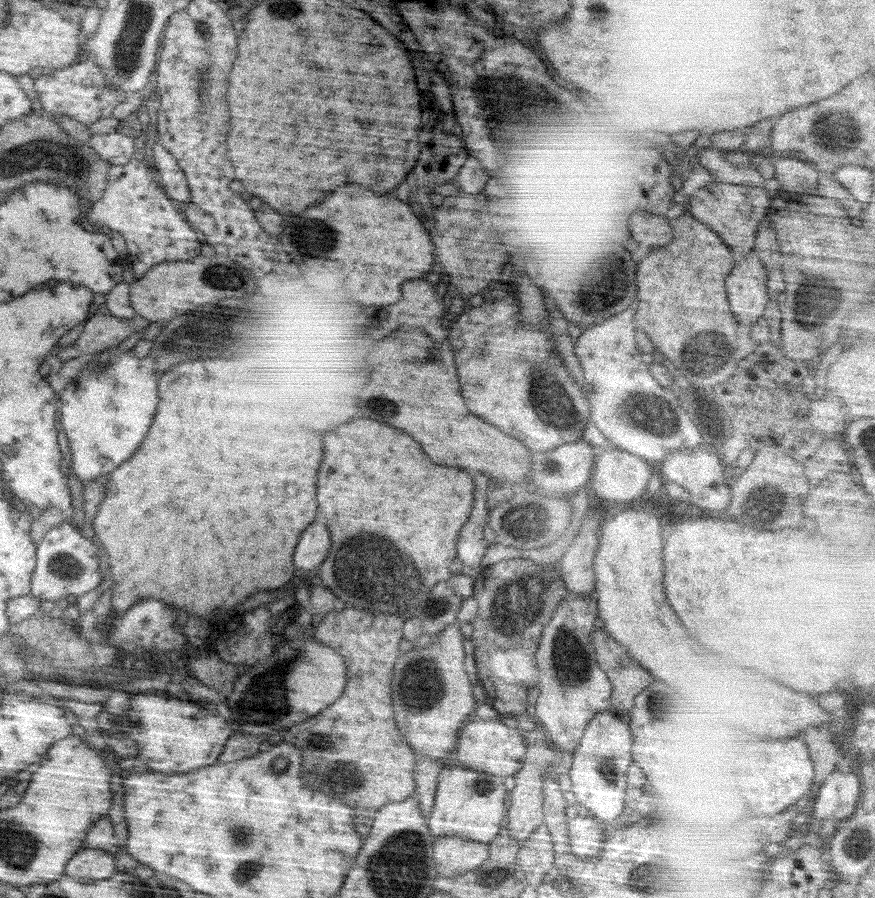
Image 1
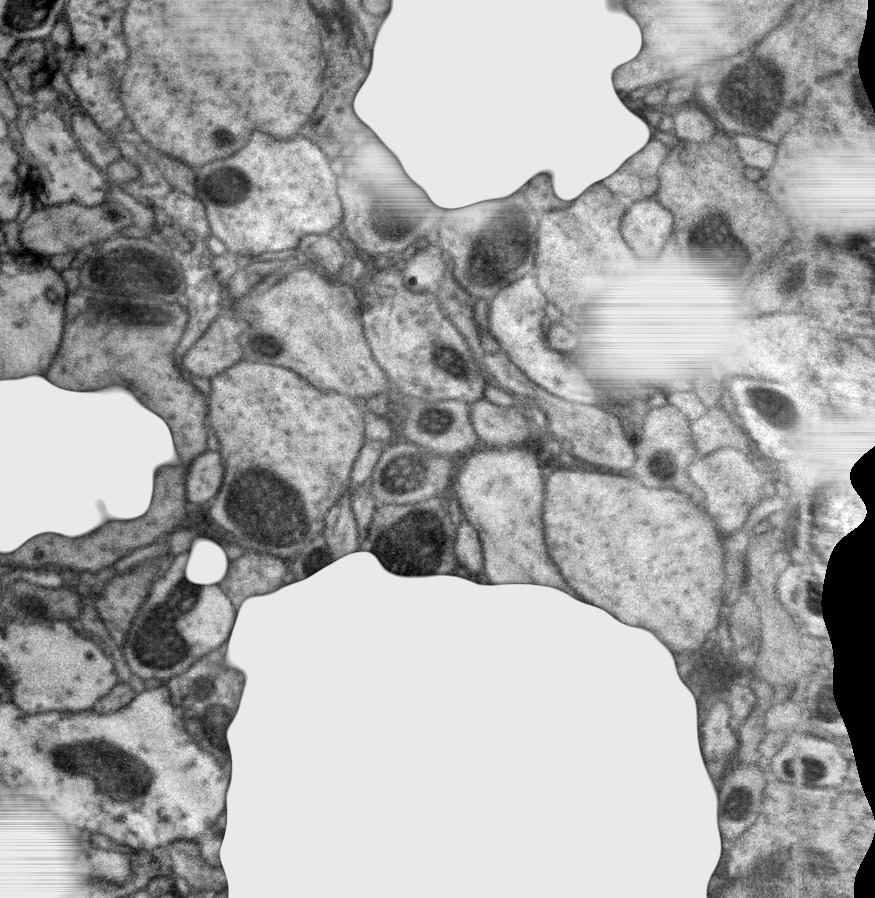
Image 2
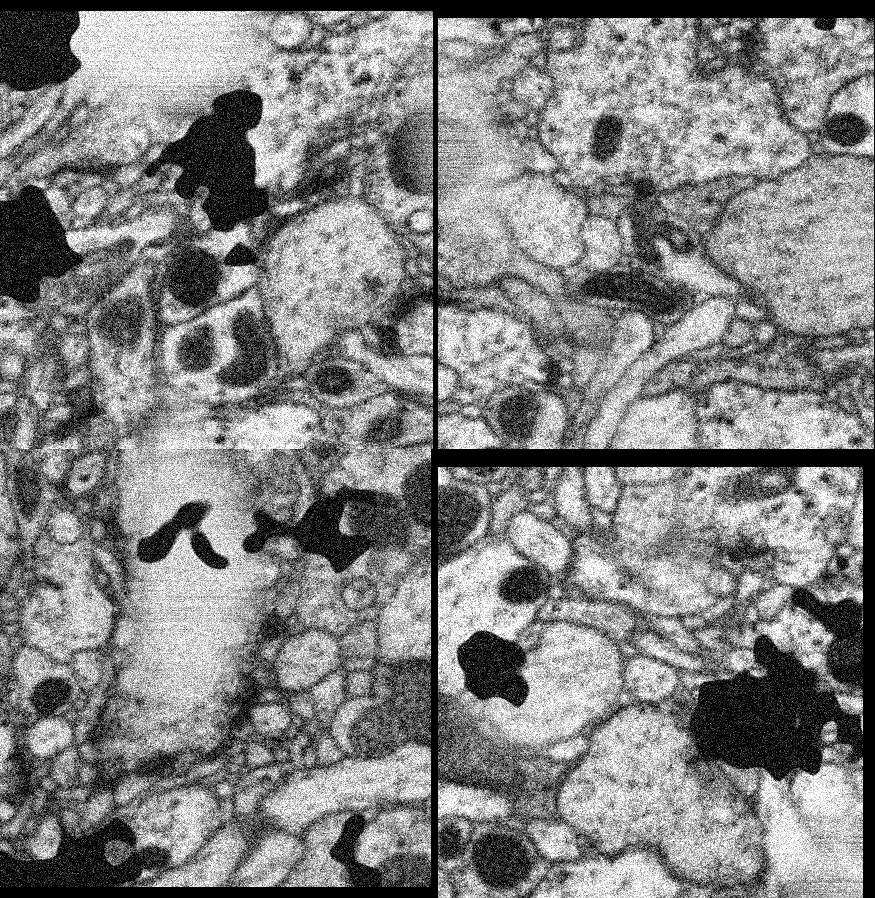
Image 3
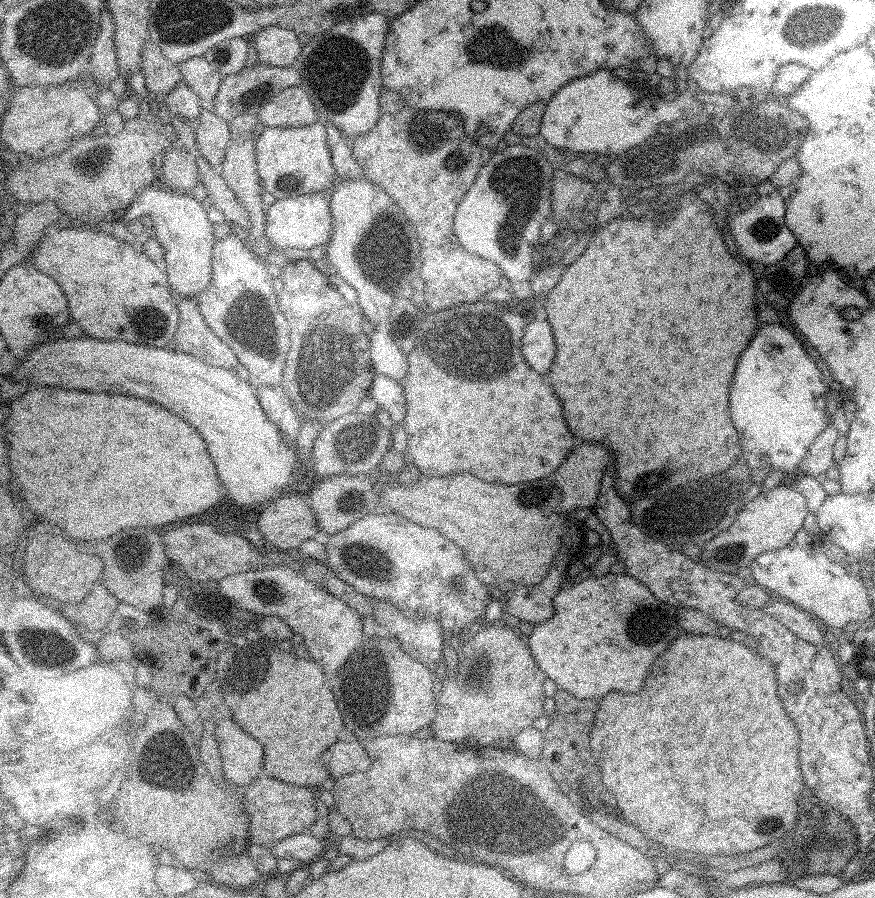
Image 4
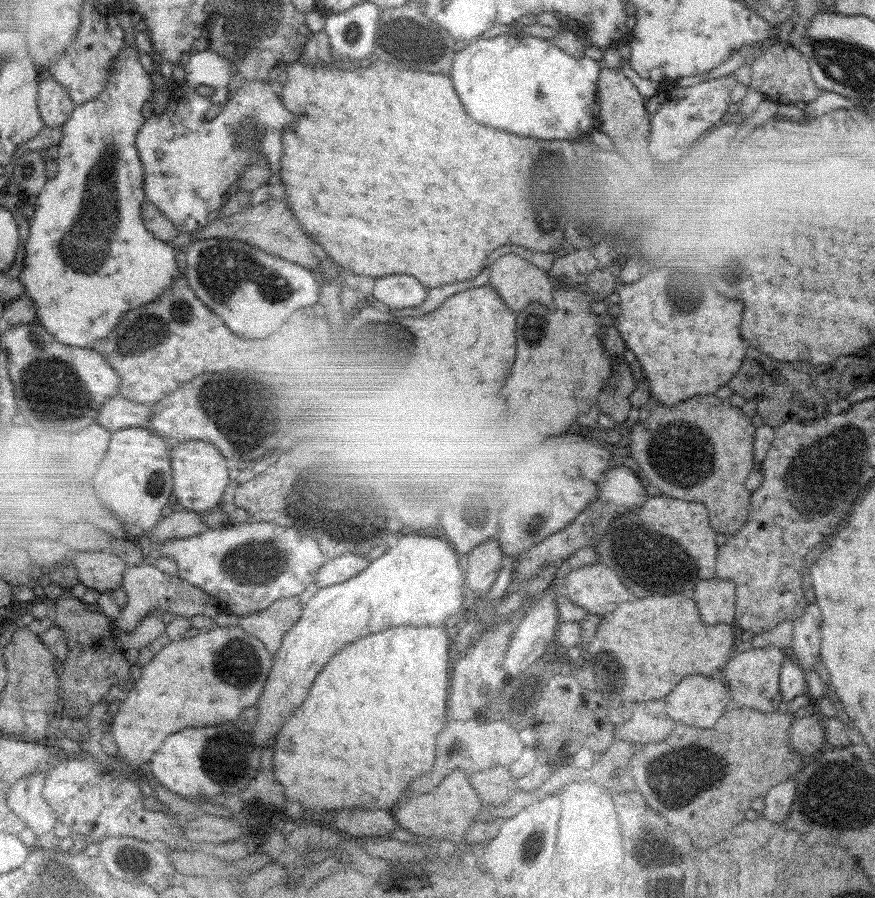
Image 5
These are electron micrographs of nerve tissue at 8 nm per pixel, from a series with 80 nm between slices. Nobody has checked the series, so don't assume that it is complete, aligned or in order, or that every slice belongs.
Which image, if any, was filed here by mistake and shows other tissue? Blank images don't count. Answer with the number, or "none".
3

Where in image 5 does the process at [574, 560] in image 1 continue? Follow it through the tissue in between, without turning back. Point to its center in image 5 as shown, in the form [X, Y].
[336, 572]

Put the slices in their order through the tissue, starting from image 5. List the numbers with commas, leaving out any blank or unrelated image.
5, 2, 4, 1

